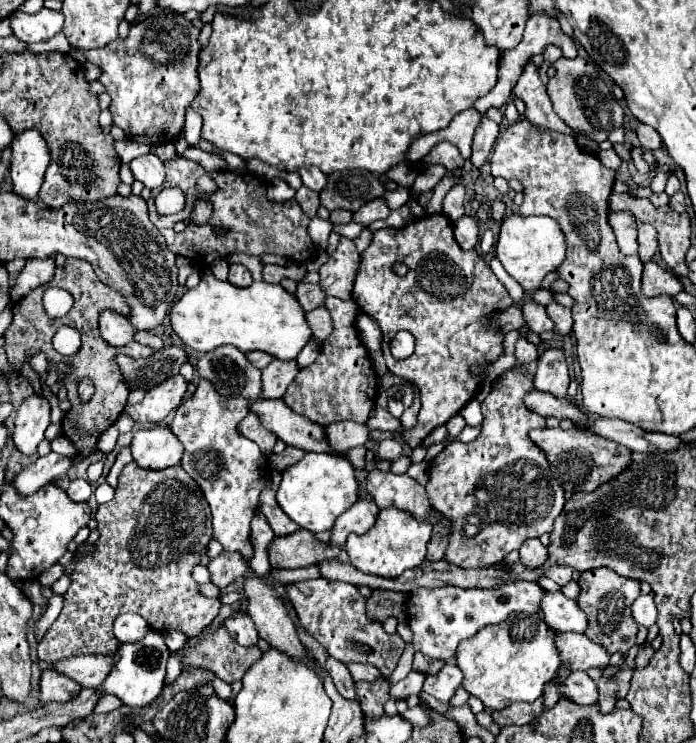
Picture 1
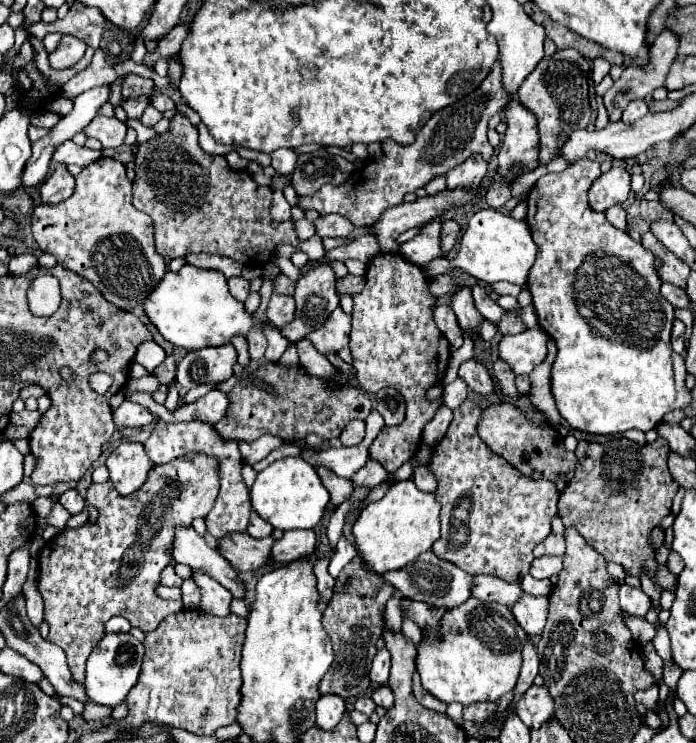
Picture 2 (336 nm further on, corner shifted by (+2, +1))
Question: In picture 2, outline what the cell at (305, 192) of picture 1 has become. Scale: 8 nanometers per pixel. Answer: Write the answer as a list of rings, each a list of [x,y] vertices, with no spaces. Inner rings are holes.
[[[274,191],[274,195],[272,195],[270,219],[272,219],[272,221],[278,221],[278,223],[290,219],[290,205],[288,205],[288,201],[284,199],[282,191]]]

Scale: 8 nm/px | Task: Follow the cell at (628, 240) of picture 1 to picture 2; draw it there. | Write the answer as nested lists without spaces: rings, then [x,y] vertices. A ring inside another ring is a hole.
[[[612,167],[608,173],[600,175],[598,181],[588,191],[588,205],[594,211],[604,211],[612,205],[626,201],[630,193],[630,171],[626,167]]]

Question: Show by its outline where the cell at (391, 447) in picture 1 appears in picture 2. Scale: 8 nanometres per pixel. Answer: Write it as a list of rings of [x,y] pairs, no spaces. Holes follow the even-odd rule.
[[[368,461],[368,465],[364,465],[362,469],[358,469],[350,481],[354,487],[376,487],[380,485],[382,481],[386,481],[392,473],[388,473],[386,469],[382,469],[380,463],[374,463],[374,461]]]

